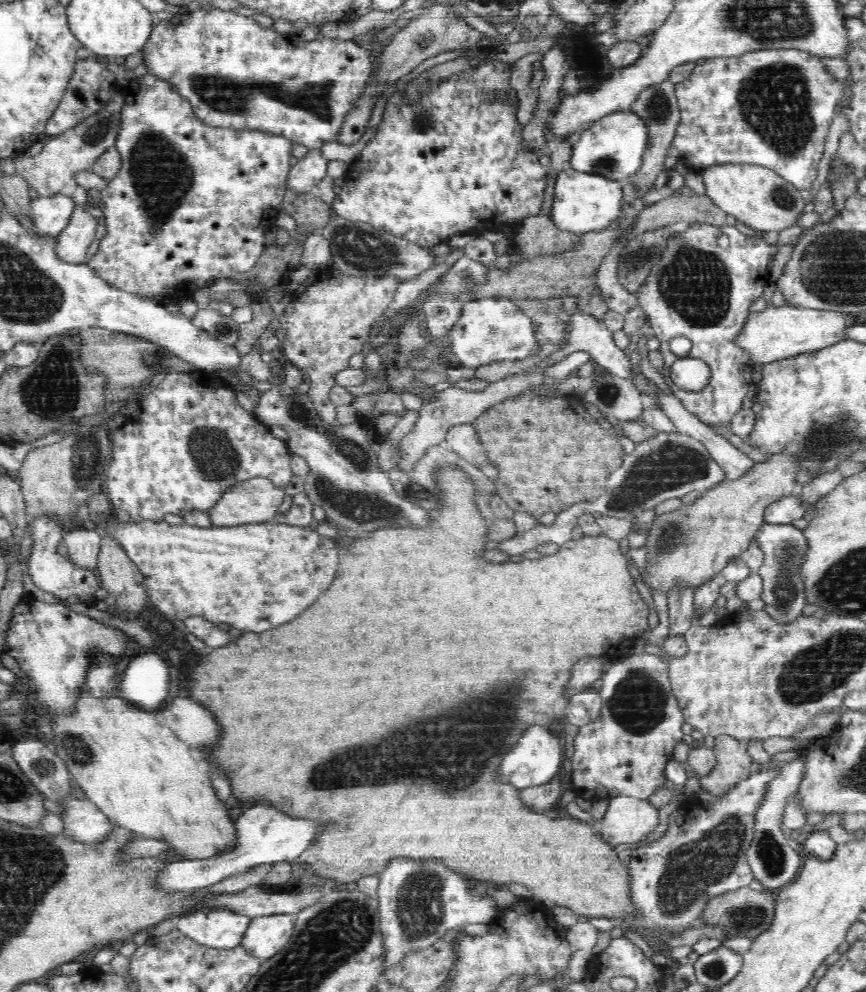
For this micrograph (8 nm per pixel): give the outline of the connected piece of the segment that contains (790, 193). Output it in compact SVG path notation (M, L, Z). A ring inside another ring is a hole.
M717 164L700 171L710 198L724 212L736 217L746 226L762 233L776 230L780 232L794 224L802 213L806 202L800 190L786 182L777 172L757 164Z

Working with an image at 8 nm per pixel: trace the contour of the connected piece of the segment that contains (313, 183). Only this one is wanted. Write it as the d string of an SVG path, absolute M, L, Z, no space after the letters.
M320 148L309 150L308 154L291 167L287 176L287 189L292 193L308 193L316 190L317 184L326 176L327 160L321 155Z

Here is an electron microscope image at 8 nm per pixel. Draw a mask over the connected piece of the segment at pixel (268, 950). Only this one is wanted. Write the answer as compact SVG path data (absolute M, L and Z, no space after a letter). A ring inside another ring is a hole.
M272 914L252 918L241 947L264 962L288 945L294 928L292 914Z

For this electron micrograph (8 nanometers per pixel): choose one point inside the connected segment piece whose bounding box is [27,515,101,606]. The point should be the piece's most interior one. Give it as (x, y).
(50, 571)

